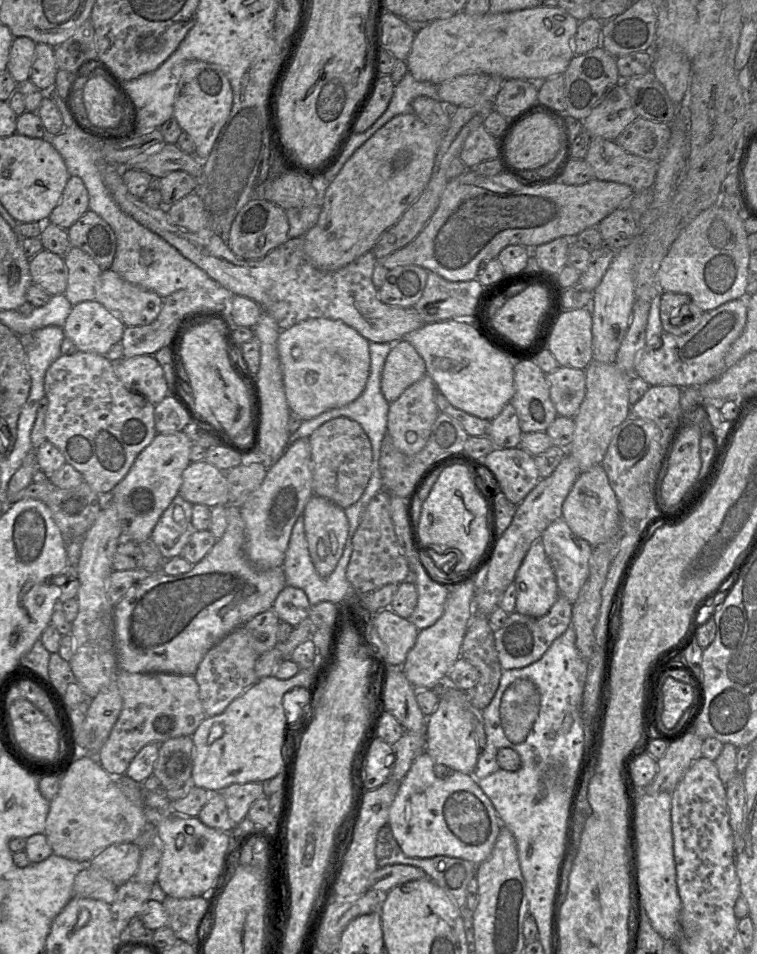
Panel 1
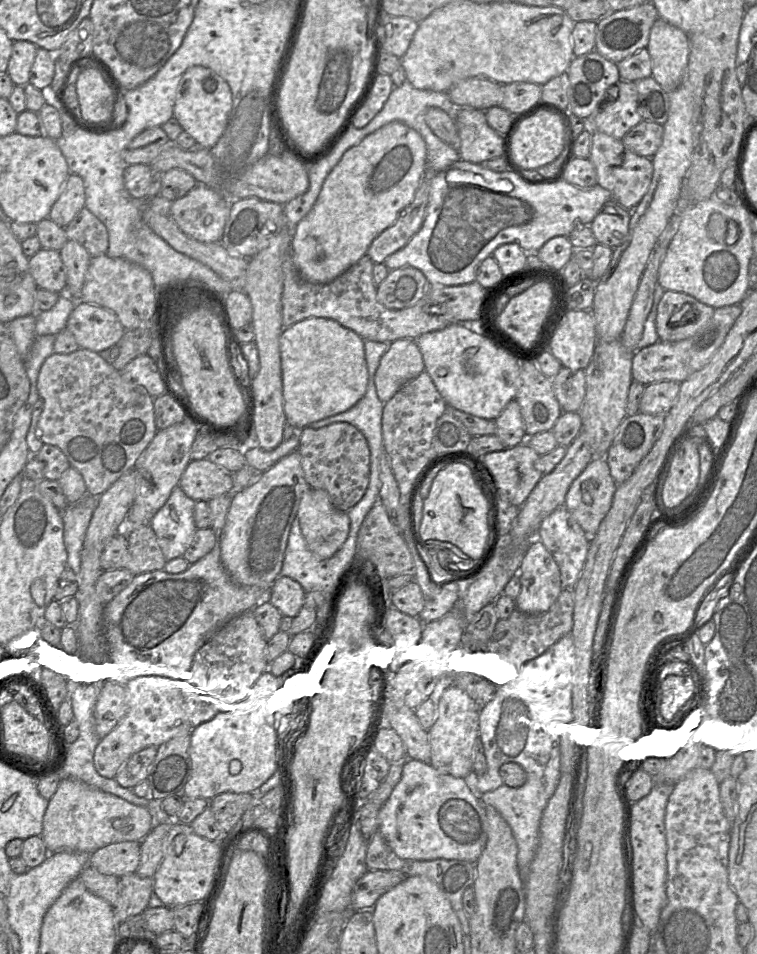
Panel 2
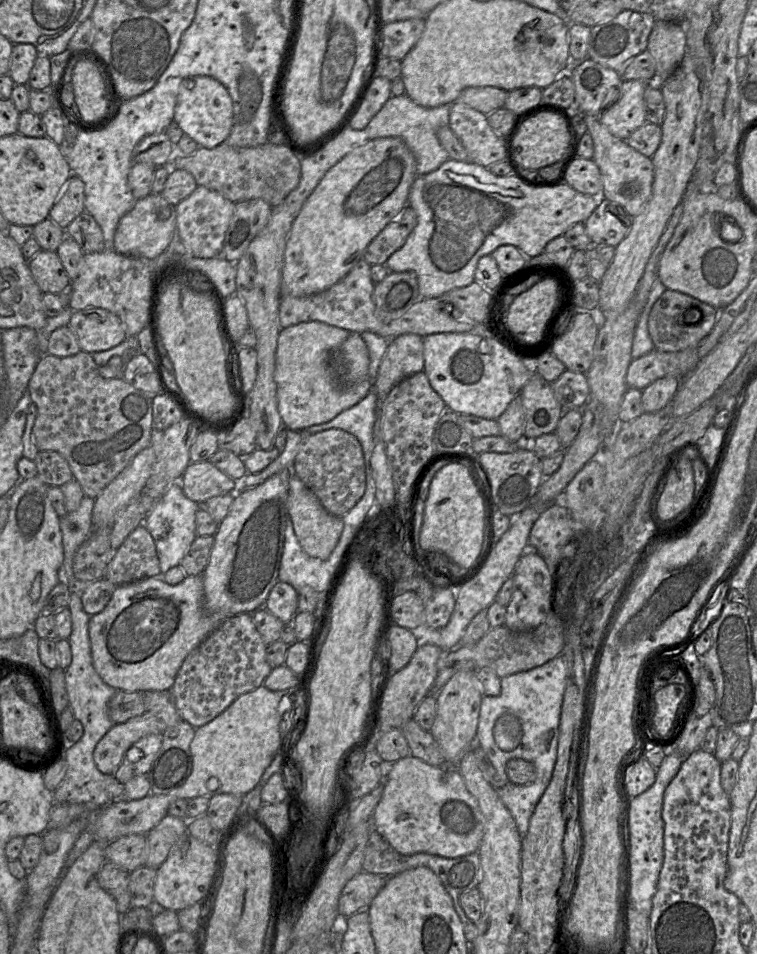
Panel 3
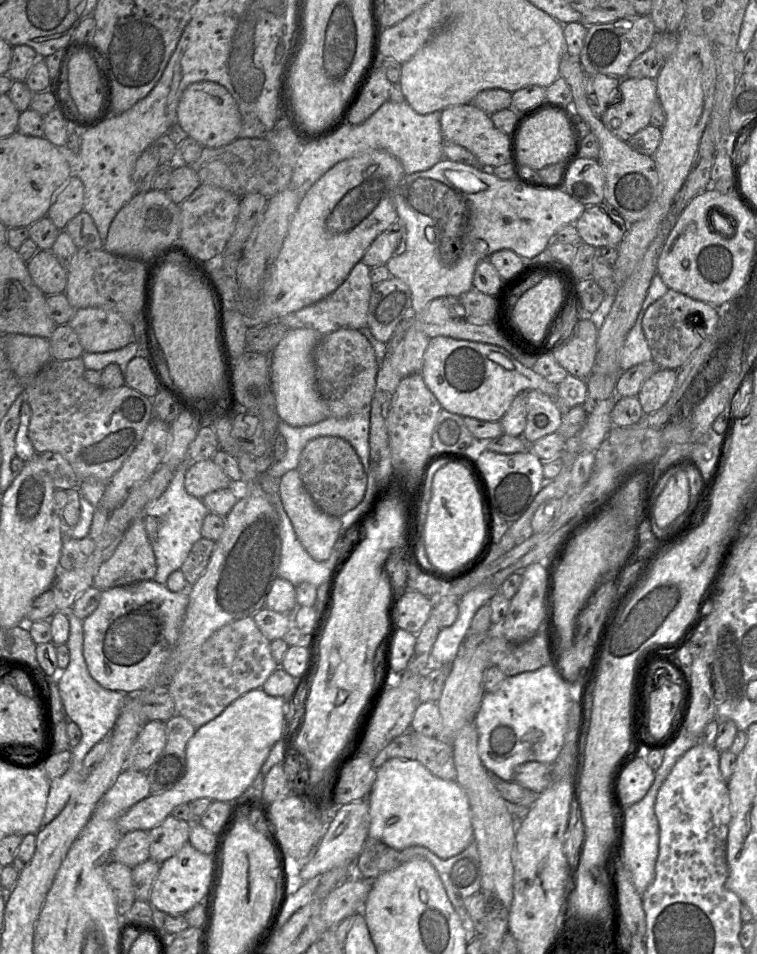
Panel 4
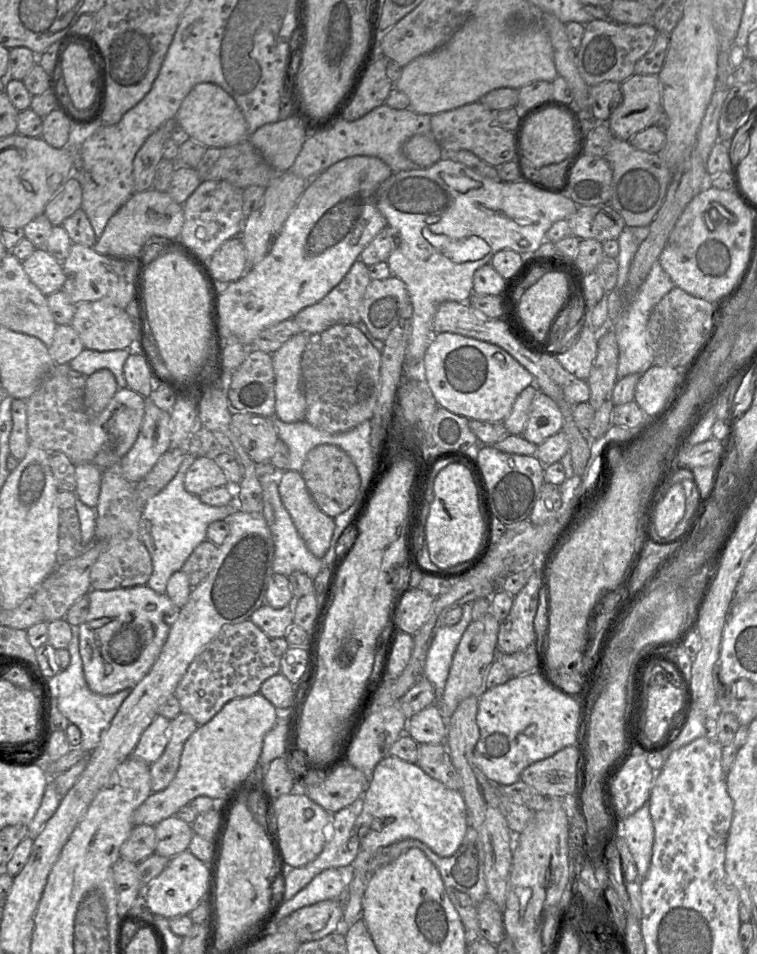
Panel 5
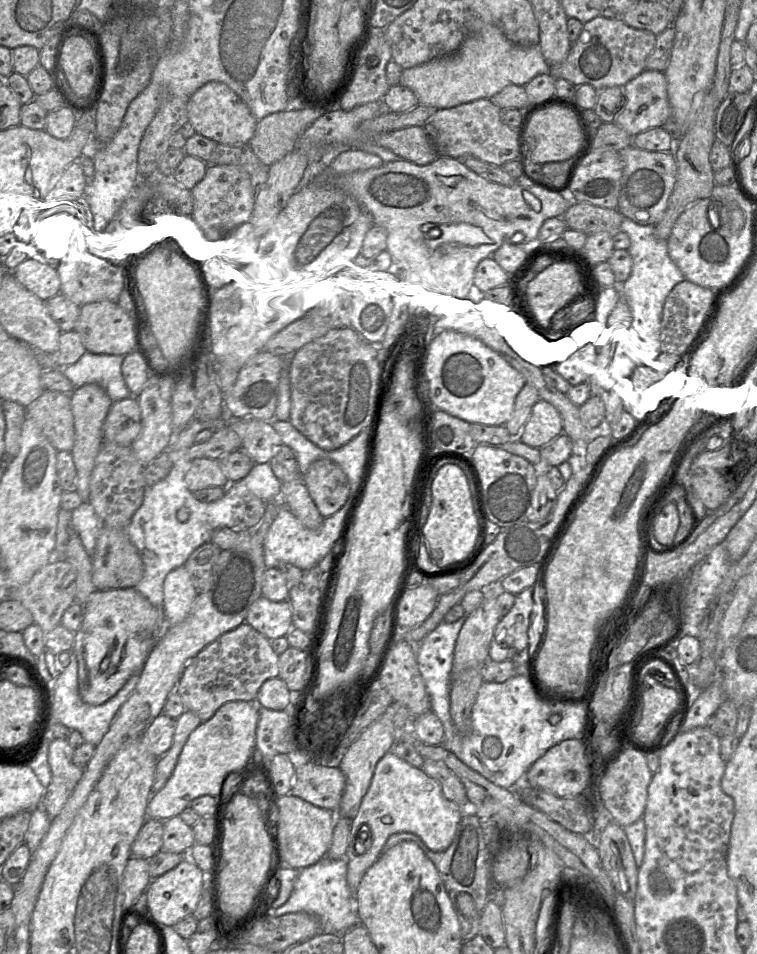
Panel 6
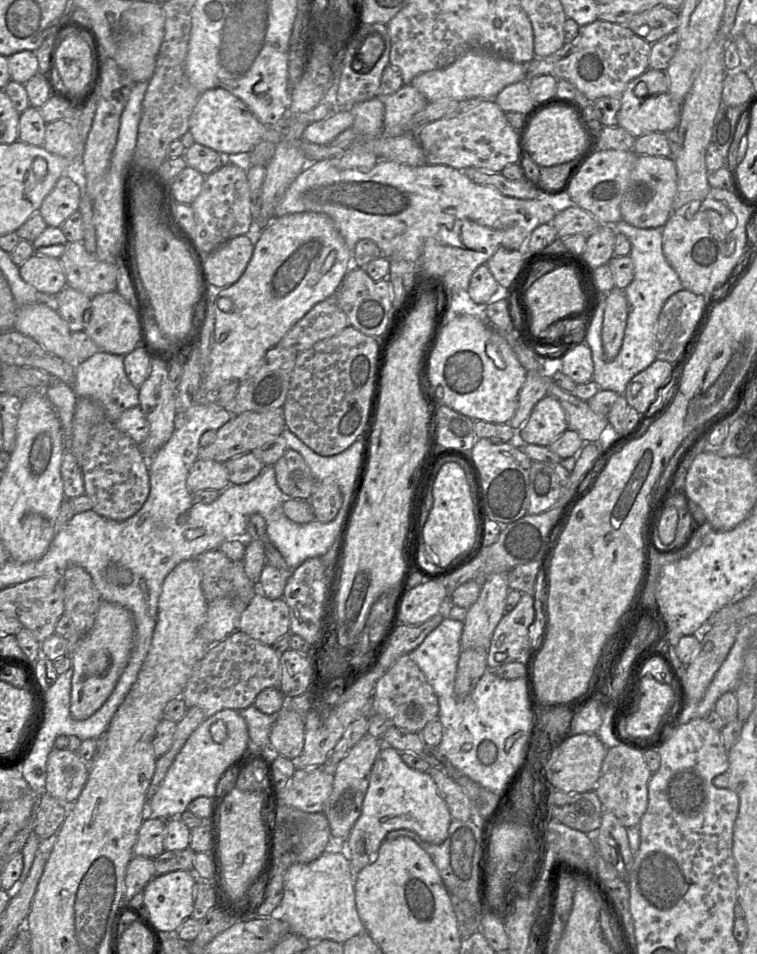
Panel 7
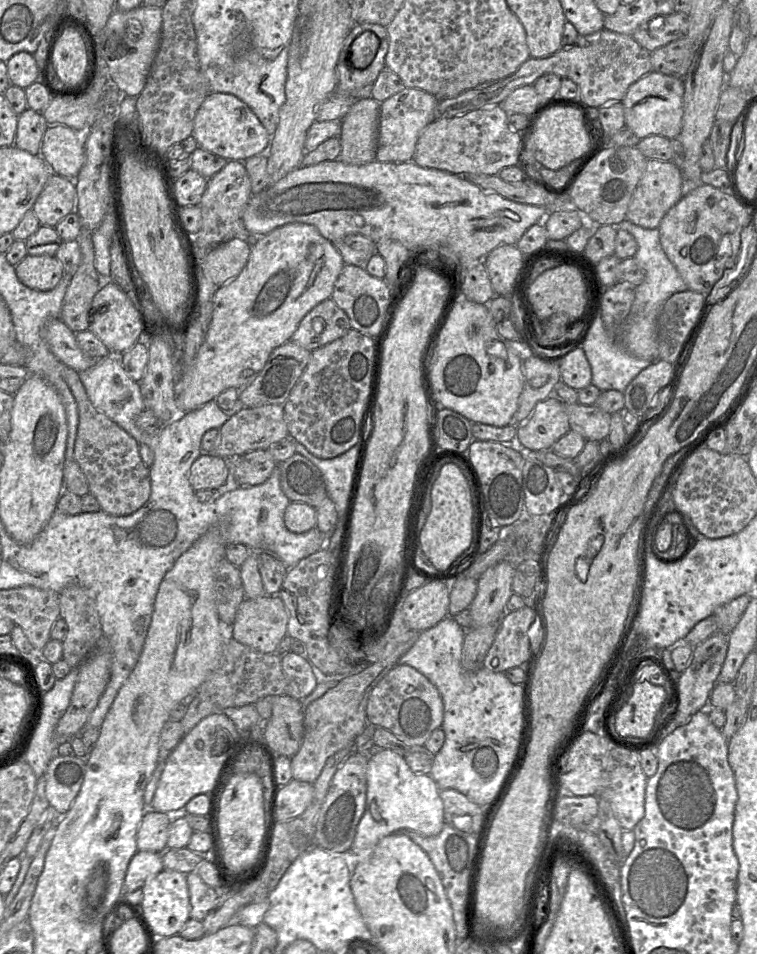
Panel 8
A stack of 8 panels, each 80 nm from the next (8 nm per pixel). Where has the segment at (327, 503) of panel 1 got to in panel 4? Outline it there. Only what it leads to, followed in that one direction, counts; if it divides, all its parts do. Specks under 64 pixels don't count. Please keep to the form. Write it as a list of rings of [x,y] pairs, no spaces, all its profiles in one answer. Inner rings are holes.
[[[297,469],[288,471],[279,479],[279,491],[283,507],[307,553],[316,561],[327,560],[340,535],[340,517],[329,515],[317,506]]]

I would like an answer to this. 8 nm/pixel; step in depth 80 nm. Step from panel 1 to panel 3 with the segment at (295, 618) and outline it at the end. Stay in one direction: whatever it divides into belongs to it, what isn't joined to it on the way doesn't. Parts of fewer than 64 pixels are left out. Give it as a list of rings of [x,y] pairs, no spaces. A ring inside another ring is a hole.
[[[278,581],[271,589],[264,608],[284,624],[292,623],[298,612],[298,592],[290,584]]]

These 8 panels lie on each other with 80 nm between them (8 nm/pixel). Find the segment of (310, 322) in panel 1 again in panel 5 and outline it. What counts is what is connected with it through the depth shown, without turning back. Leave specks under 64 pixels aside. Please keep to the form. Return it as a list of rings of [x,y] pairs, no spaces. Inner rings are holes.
[[[304,332],[298,333],[272,354],[275,374],[275,415],[286,423],[305,420],[306,399],[302,390],[301,358],[309,336]]]

